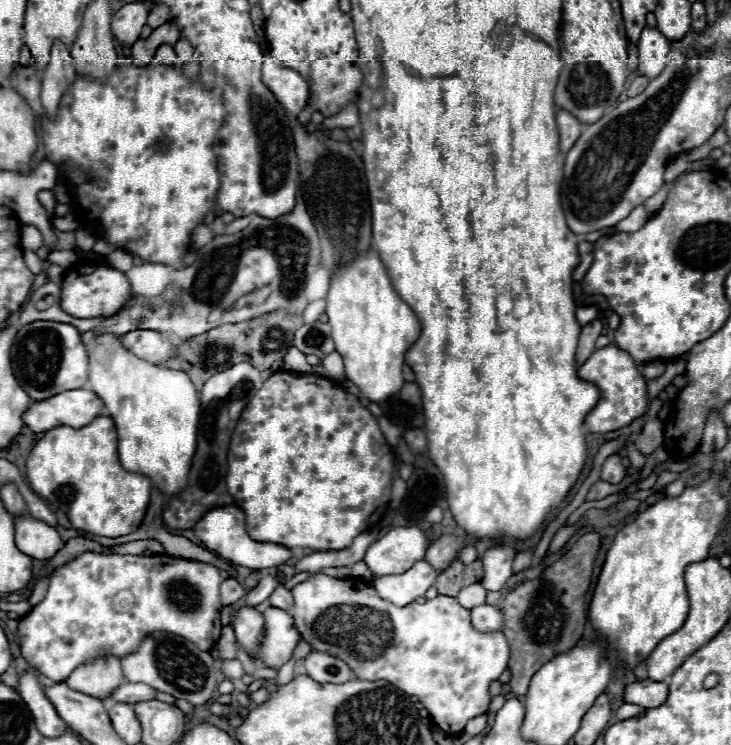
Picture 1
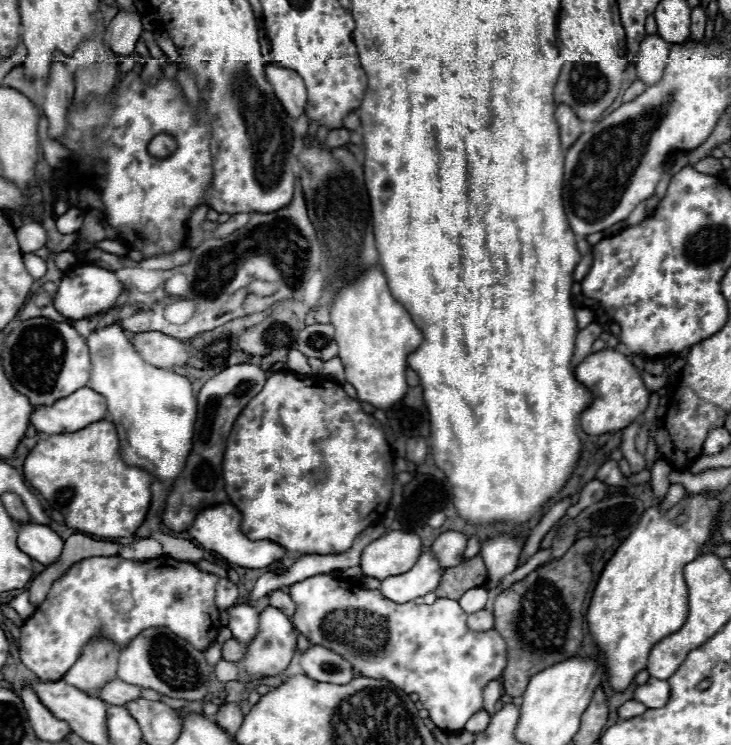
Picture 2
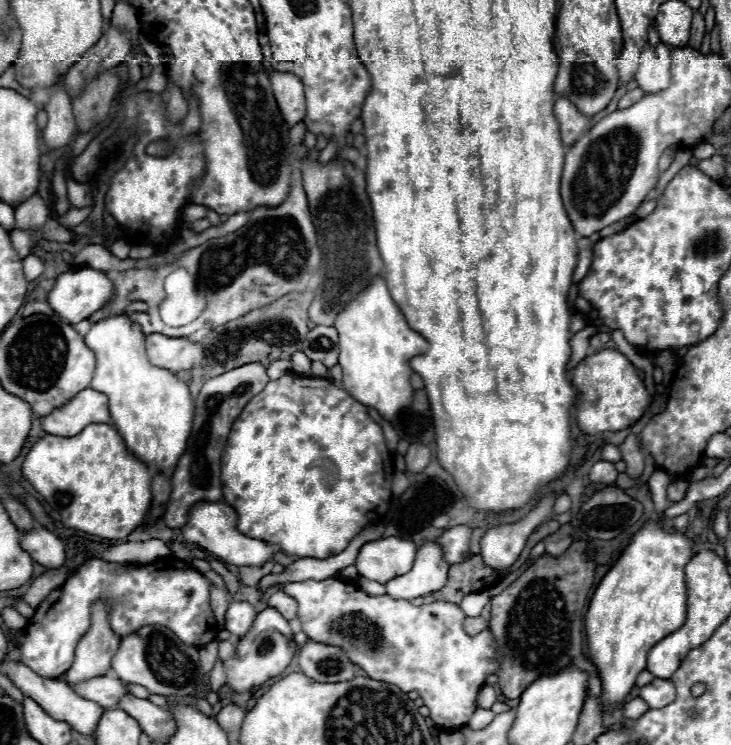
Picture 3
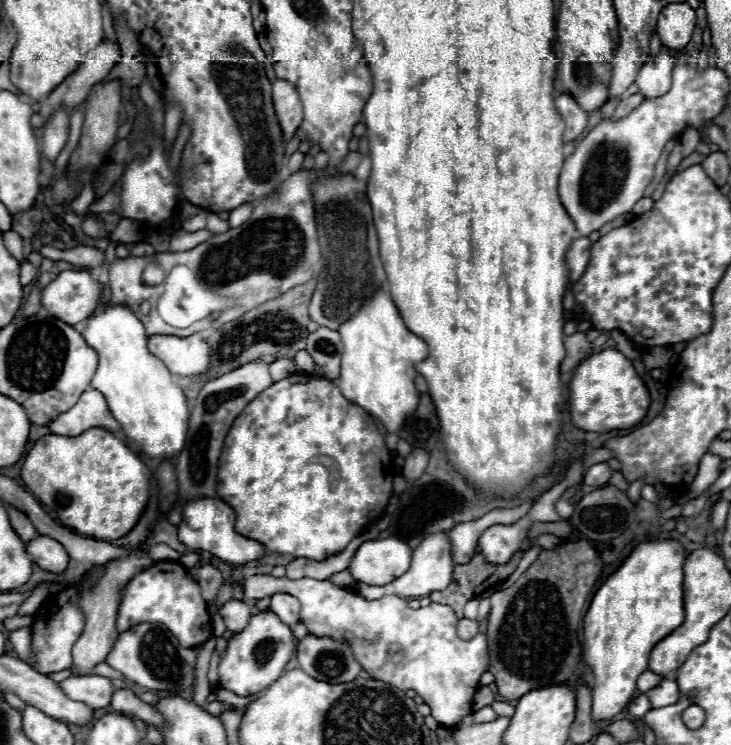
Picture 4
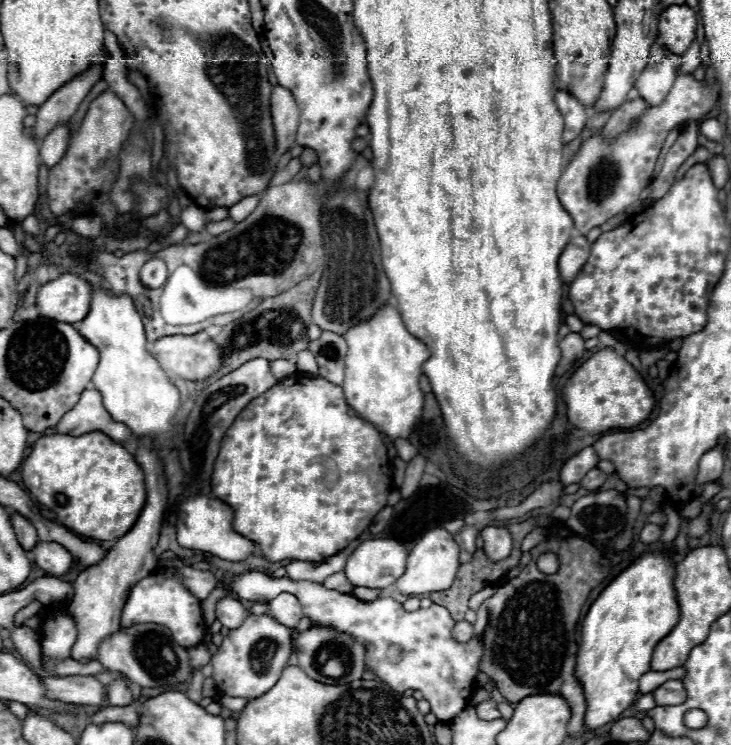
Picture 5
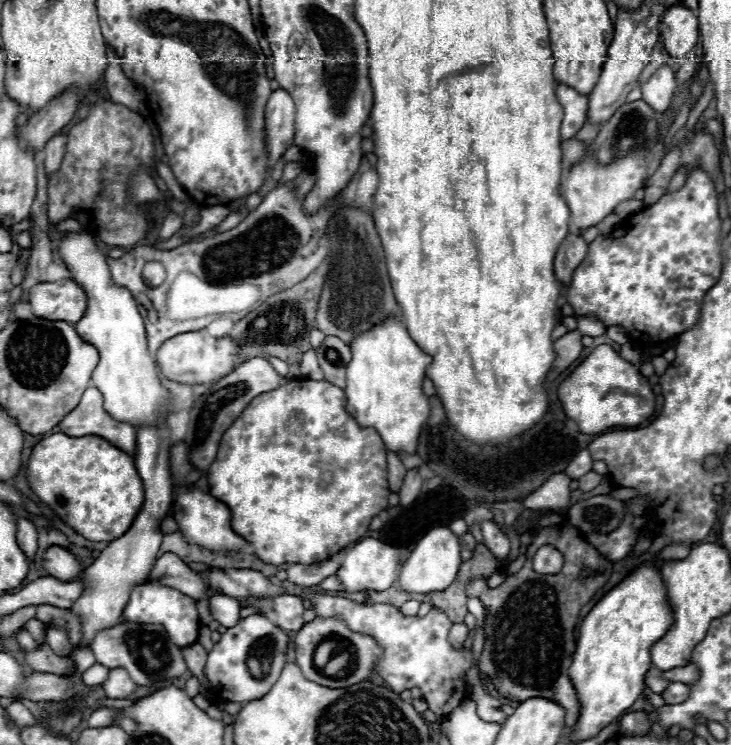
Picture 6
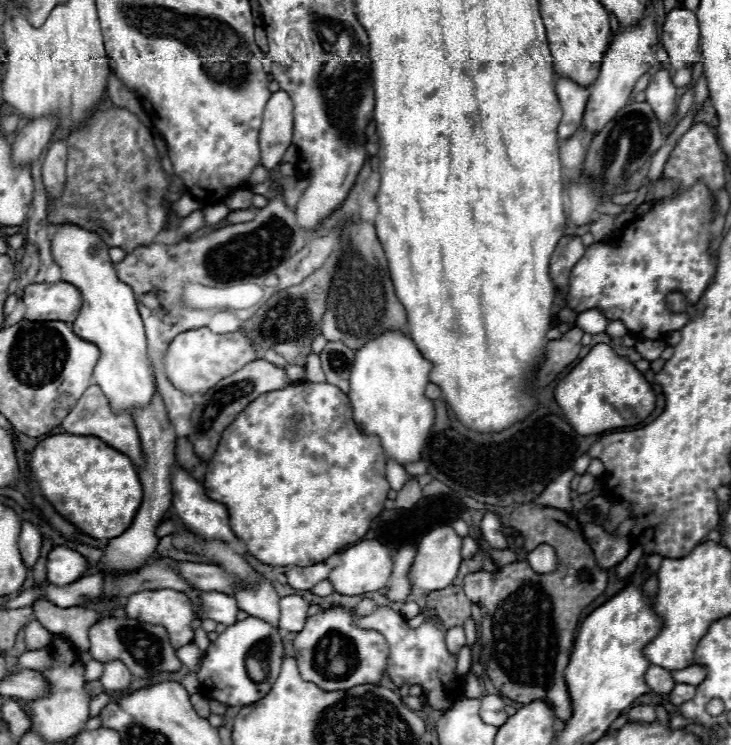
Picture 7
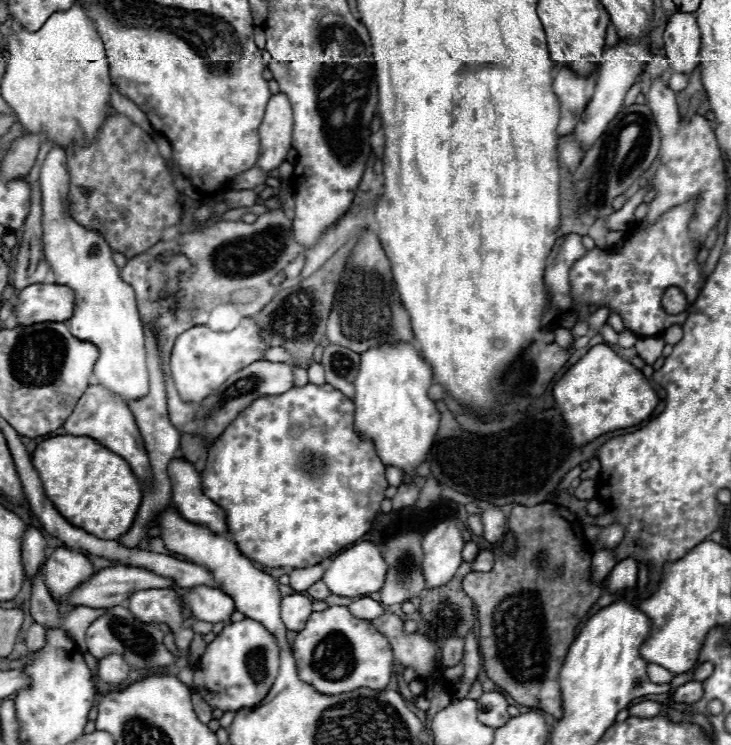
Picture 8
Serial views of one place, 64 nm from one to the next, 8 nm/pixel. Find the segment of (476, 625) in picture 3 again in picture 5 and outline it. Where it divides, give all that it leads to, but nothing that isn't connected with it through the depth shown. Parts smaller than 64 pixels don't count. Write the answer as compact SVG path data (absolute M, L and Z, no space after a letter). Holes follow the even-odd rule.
M466 620L462 622L456 622L454 630L452 630L452 638L456 642L468 642L472 638L472 624L468 624Z

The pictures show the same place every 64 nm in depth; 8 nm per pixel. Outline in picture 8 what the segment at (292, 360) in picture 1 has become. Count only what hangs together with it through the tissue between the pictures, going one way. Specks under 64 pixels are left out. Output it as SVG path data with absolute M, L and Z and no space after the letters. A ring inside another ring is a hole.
M312 362L312 364L310 364L310 368L308 368L308 378L310 378L310 382L312 382L312 384L322 386L322 384L326 382L326 380L324 380L324 368L322 368L322 364Z

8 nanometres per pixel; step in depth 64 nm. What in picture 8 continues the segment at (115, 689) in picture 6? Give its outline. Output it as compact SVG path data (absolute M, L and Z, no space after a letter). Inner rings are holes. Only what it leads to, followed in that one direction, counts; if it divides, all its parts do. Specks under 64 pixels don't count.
M112 654L112 656L104 656L104 660L98 662L98 676L112 686L120 686L126 680L128 670L130 666L124 660L124 656Z

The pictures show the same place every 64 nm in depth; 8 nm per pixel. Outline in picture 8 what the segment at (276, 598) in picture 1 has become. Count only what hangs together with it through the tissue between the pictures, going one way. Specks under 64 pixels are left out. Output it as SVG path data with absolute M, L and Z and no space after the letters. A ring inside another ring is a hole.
M302 594L284 596L284 600L282 600L282 620L284 620L288 630L298 632L300 628L304 628L310 614L312 614L312 602L306 596L302 596Z

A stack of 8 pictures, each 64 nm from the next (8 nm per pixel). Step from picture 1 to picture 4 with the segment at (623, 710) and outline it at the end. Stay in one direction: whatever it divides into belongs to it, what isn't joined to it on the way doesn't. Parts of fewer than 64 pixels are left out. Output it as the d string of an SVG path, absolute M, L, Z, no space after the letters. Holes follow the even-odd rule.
M640 694L638 698L634 698L634 700L630 702L628 710L630 710L630 714L632 714L632 716L640 718L640 716L644 716L648 710L652 710L652 704L650 704L650 700L648 700L648 696L646 696L646 694Z

